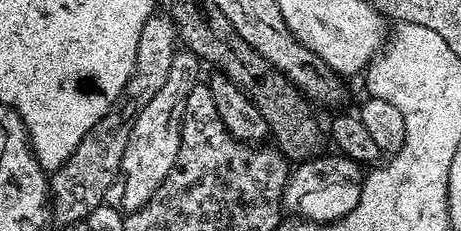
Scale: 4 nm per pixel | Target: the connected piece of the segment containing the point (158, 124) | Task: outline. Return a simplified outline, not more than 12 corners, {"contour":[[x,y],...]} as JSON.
{"contour":[[175,52],[135,116],[105,203],[143,208],[180,154],[200,61]]}

